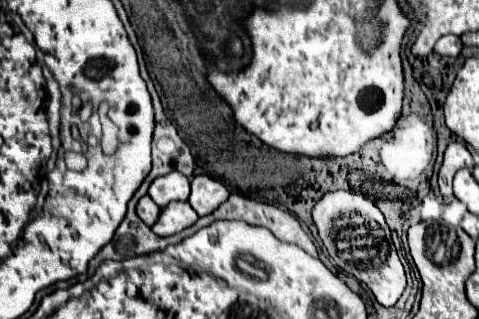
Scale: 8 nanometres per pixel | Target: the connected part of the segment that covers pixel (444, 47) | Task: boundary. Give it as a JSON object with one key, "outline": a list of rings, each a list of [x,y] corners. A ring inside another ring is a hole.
{"outline":[[[447,34],[447,36],[439,38],[435,44],[435,52],[441,56],[449,56],[449,58],[457,58],[461,54],[461,48],[463,48],[461,38],[455,34]]]}

